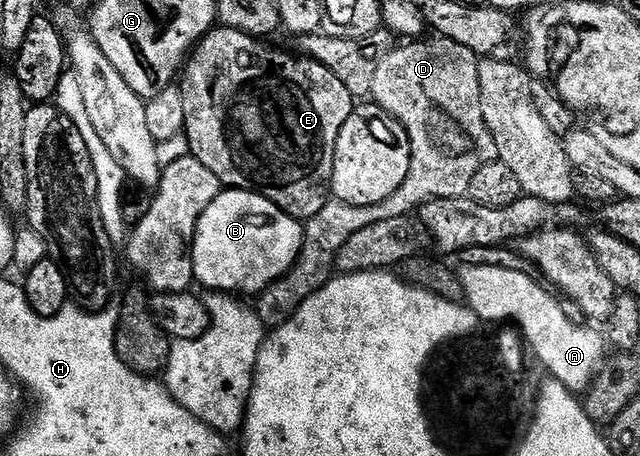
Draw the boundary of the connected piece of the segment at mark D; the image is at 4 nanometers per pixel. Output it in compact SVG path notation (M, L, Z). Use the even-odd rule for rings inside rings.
M430 37L427 43L422 41L407 42L407 47L395 46L394 50L380 61L380 69L376 69L376 77L372 81L372 99L379 103L392 117L396 117L407 131L408 125L414 125L414 121L426 119L426 111L432 109L437 116L443 111L452 115L456 120L462 121L462 127L466 133L466 143L458 143L456 150L462 153L462 159L466 154L464 173L456 175L452 181L444 181L442 185L406 185L405 188L385 201L372 206L348 205L331 199L311 219L305 220L302 232L302 251L298 254L298 260L286 275L282 275L276 282L270 284L257 296L256 310L260 321L267 329L273 329L284 325L289 321L296 309L312 293L320 290L325 283L329 283L335 274L334 255L356 233L364 229L364 225L374 225L377 221L391 220L392 217L407 216L411 210L417 208L423 202L424 197L430 196L436 199L456 199L465 196L472 185L472 177L480 165L488 165L498 159L496 143L492 133L485 125L481 115L481 89L480 73L478 65L480 56L472 53L464 45L460 45L451 39Z

